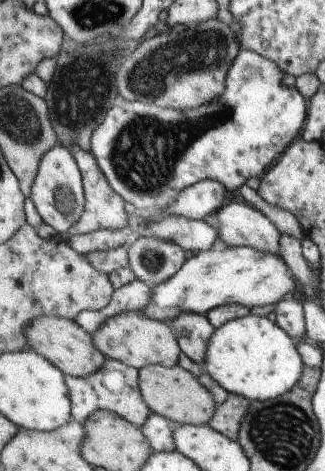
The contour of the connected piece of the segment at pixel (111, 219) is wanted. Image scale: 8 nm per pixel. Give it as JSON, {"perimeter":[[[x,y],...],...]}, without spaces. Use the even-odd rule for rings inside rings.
{"perimeter":[[[79,144],[72,145],[72,152],[82,171],[86,208],[81,219],[67,232],[66,238],[88,234],[97,230],[122,230],[123,227],[127,227],[129,214],[125,209],[125,199],[111,187],[93,152],[83,149]]]}

